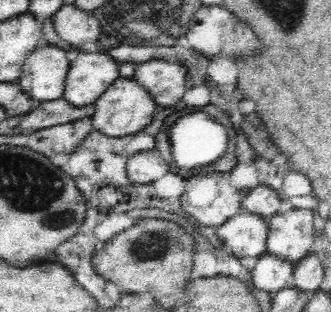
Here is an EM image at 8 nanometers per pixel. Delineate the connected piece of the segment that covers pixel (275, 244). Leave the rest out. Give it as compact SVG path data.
M291 208L274 212L267 219L265 251L284 260L297 262L313 247L312 210Z

